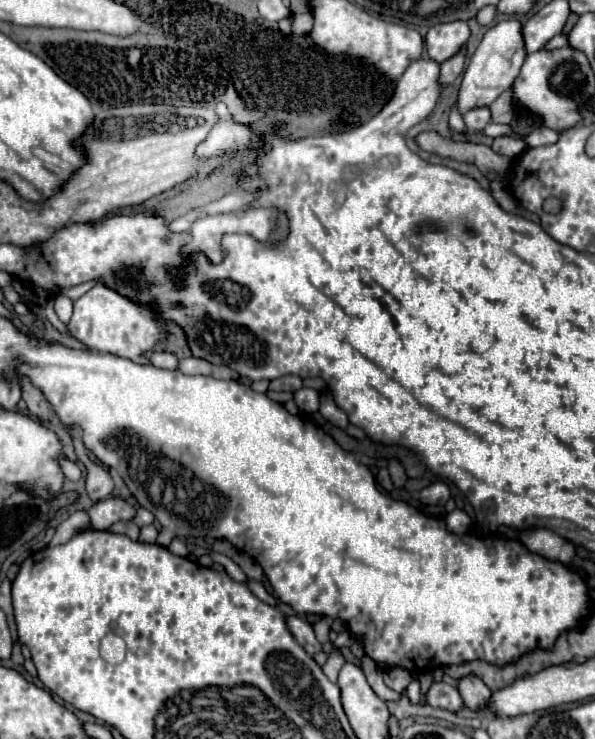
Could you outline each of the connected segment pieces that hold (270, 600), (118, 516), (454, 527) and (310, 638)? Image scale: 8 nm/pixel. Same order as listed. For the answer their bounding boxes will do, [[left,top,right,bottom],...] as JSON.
[[246,583,277,607],[88,497,136,529],[446,509,472,533],[286,617,322,655]]

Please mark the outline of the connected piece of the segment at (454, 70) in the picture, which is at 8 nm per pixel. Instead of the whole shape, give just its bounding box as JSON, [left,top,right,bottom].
[438,49,466,87]

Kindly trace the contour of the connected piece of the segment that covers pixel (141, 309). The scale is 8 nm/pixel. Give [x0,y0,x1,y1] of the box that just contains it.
[68,283,168,361]

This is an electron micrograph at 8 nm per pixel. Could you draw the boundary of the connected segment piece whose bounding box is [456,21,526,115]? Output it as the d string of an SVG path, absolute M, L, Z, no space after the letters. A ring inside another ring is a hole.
M502 21L496 27L490 27L464 73L464 79L458 91L458 101L456 101L458 111L464 115L468 113L468 109L490 107L506 89L512 87L516 75L520 73L524 57L526 57L526 51L524 51L524 41L522 41L518 21Z

